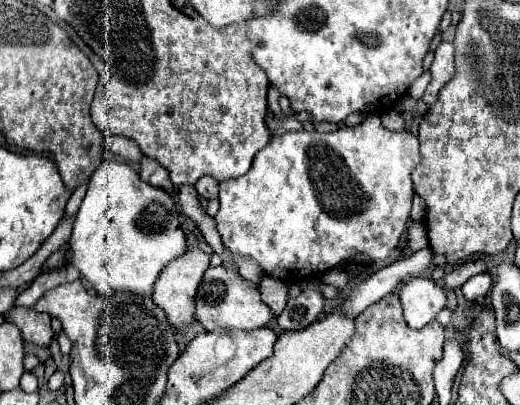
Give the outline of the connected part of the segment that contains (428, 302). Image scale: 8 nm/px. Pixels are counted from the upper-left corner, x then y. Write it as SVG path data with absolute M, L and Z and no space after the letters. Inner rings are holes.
M415 277L403 283L399 297L403 303L405 321L411 329L425 327L447 305L445 289L437 281L425 277Z

